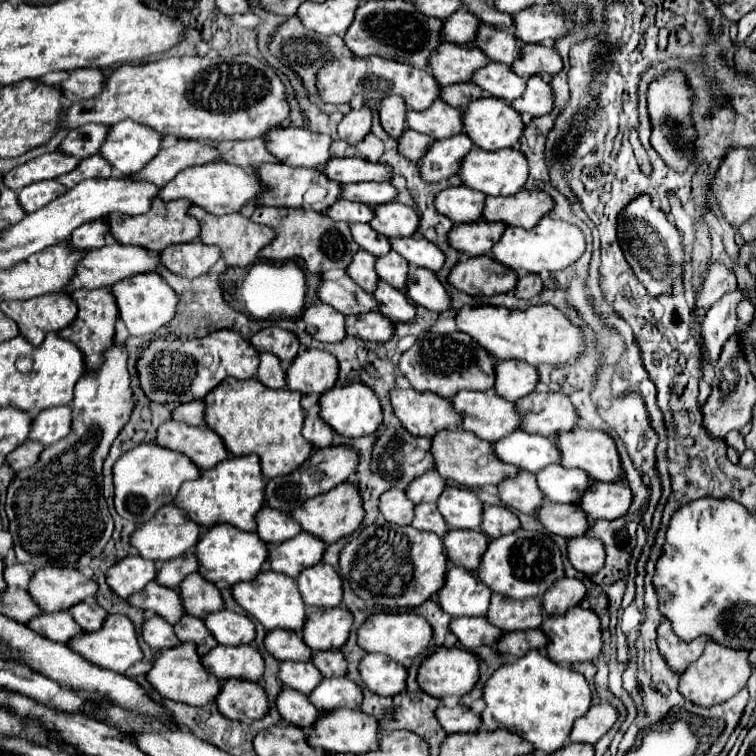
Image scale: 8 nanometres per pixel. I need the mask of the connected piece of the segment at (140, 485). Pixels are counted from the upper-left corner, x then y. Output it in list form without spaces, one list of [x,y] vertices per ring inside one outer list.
[[[140,443],[124,457],[120,457],[114,465],[114,505],[116,513],[136,525],[146,523],[154,517],[154,513],[172,503],[180,485],[184,481],[200,477],[200,469],[184,457],[184,453],[176,453],[172,449],[164,449],[156,443]]]

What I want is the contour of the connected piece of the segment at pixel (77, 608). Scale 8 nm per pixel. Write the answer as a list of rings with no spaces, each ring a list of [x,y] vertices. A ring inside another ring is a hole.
[[[78,603],[70,609],[70,613],[84,631],[98,631],[106,619],[104,609],[100,609],[100,605],[90,605],[90,603]]]

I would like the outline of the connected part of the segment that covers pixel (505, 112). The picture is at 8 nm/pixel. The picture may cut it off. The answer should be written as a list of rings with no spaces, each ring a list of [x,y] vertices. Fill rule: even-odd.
[[[492,95],[468,103],[462,119],[464,131],[470,135],[474,145],[486,151],[514,147],[526,129],[522,115],[504,99]]]

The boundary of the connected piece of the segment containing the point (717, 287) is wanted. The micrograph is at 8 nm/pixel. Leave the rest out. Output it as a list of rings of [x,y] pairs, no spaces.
[[[714,261],[706,275],[706,281],[704,281],[696,307],[700,307],[702,311],[710,309],[712,303],[716,303],[726,291],[732,291],[734,287],[736,287],[736,275],[734,275],[732,267],[728,267],[722,261]]]

